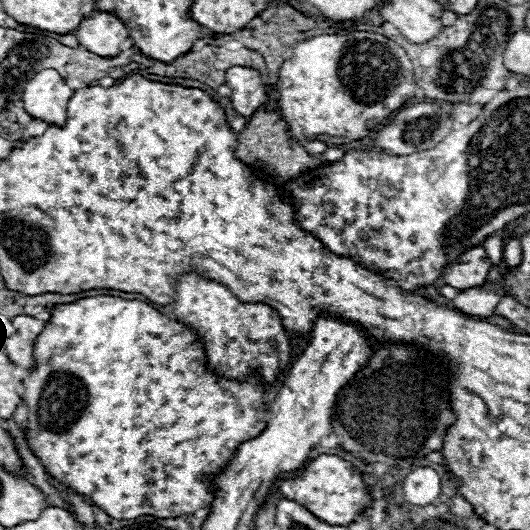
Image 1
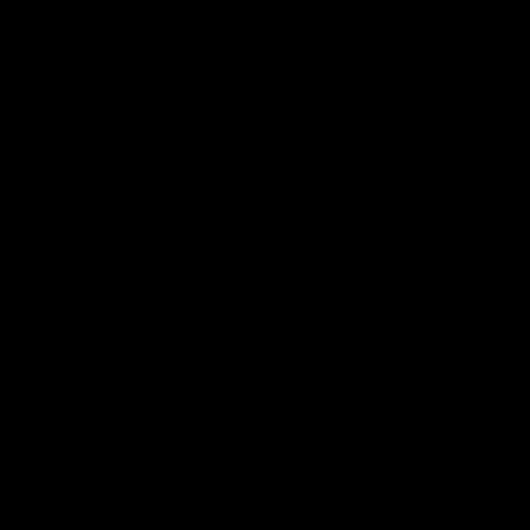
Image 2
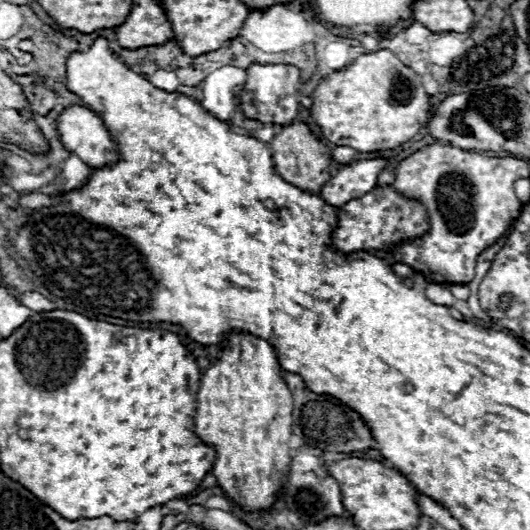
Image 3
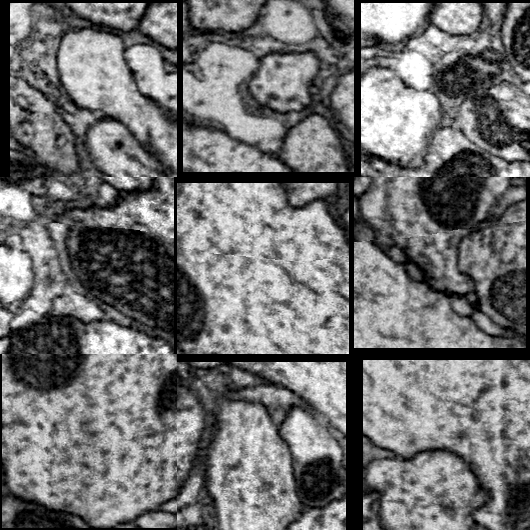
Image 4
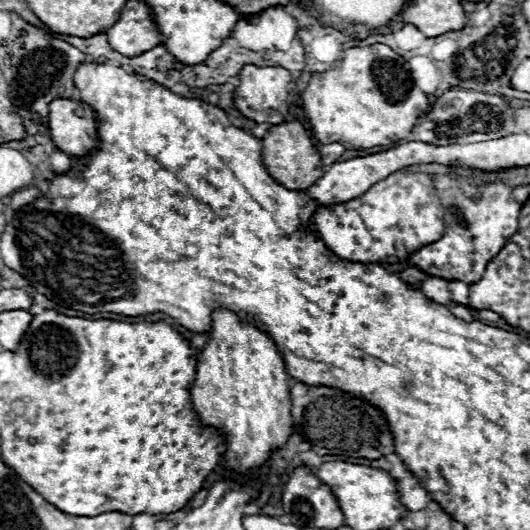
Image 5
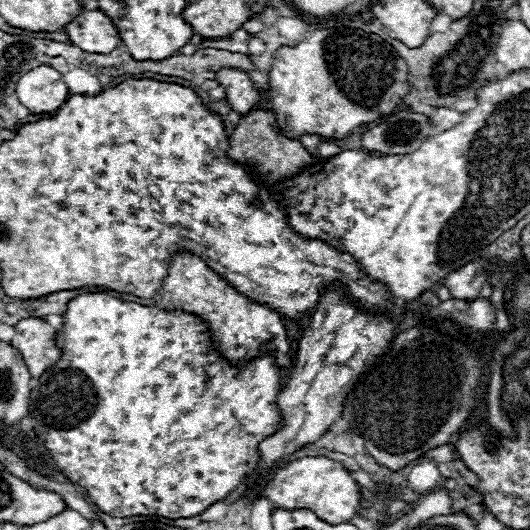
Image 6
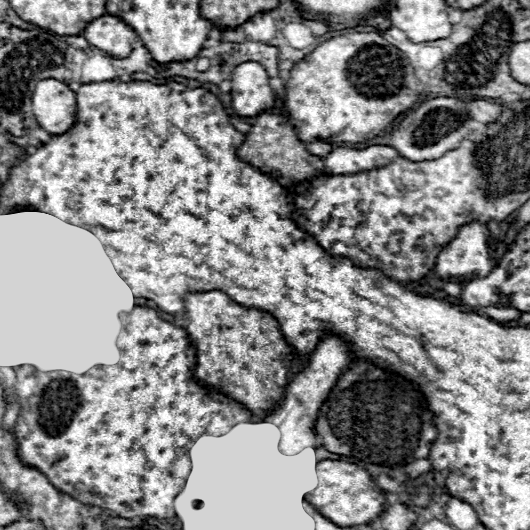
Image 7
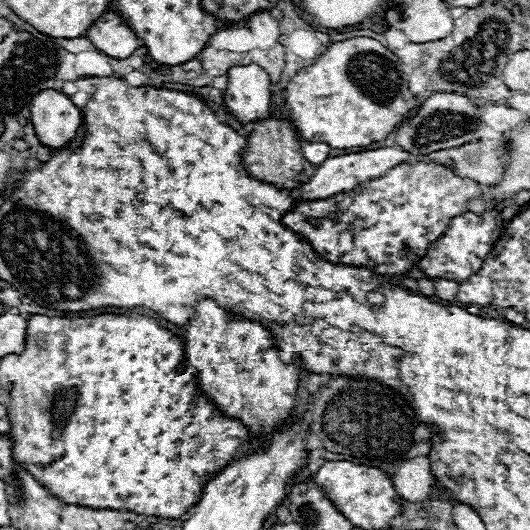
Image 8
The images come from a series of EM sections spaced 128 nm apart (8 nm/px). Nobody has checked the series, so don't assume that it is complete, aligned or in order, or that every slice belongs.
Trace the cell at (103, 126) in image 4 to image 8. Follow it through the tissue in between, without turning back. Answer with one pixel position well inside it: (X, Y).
(56, 119)

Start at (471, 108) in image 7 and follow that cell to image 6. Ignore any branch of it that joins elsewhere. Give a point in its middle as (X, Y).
(445, 119)

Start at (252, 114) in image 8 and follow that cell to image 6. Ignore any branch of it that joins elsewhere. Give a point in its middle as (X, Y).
(243, 95)

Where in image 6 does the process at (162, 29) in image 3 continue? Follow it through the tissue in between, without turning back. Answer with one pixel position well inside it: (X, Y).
(92, 30)

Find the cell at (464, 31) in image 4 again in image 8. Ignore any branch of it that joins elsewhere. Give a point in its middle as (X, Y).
(421, 14)

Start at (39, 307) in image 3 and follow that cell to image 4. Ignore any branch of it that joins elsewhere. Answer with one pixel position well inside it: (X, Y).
(86, 310)

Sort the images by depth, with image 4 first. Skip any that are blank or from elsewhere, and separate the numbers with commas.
4, 3, 5, 8, 7, 1, 6

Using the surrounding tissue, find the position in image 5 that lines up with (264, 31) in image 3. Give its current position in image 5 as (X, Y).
(264, 31)

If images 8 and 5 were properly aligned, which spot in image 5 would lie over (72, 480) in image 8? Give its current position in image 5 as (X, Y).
(64, 481)

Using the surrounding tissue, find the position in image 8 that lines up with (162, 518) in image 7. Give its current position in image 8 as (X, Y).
(170, 517)

